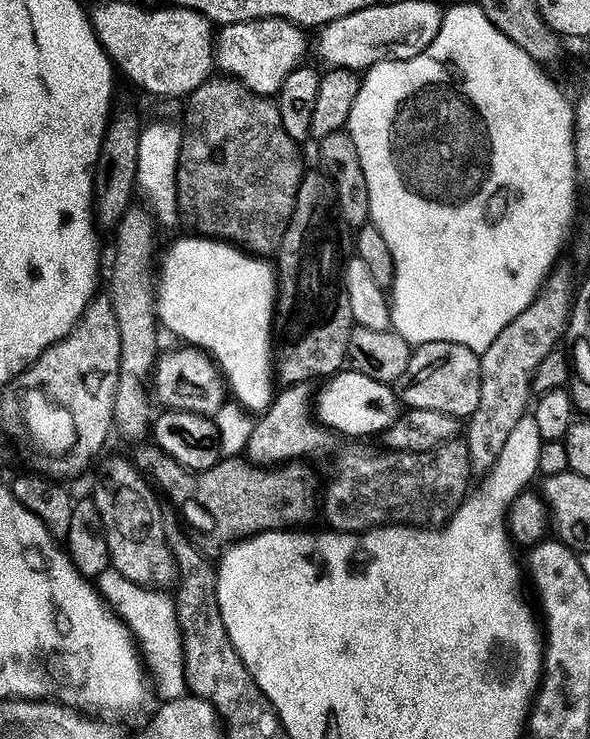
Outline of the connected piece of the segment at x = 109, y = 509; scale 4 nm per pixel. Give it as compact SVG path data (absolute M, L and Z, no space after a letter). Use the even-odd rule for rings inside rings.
M127 455L116 456L109 462L104 481L97 486L94 499L98 514L102 514L111 567L118 569L126 579L145 588L167 590L177 583L178 573L176 560L172 557L166 538L166 517L160 509L161 497L158 492L156 497L155 491L157 489L149 483L145 473Z

